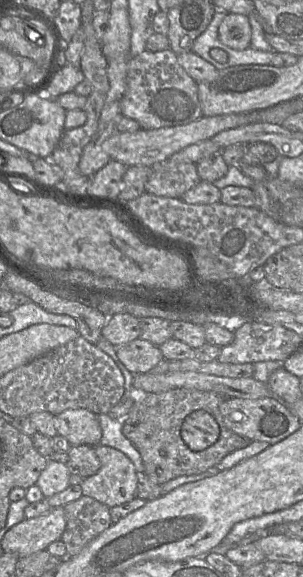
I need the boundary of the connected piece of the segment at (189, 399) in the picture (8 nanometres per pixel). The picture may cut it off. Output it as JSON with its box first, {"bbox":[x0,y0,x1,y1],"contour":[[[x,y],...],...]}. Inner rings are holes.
{"bbox":[122,389,251,485],"contour":[[[172,389],[136,395],[122,432],[139,451],[145,473],[163,485],[177,477],[201,474],[216,468],[224,457],[247,447],[251,440],[236,434],[224,423],[221,403],[229,397],[197,389]]]}

